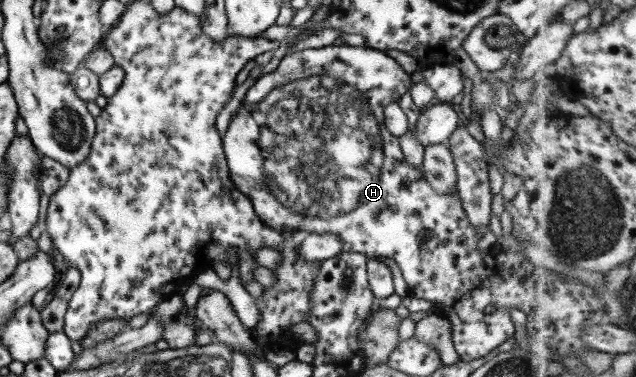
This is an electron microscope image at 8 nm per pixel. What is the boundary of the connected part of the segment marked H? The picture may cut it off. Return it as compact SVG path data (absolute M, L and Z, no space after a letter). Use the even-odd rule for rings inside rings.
M345 43L340 45L329 44L321 48L307 48L289 55L284 55L276 68L258 77L253 85L247 89L245 96L239 104L237 111L232 114L229 126L221 135L221 147L225 148L232 177L237 185L237 190L252 204L254 213L265 226L271 230L305 230L314 234L326 234L329 232L340 243L340 252L358 253L367 258L379 258L385 256L392 258L399 267L406 284L406 294L409 297L427 300L434 305L433 313L439 314L449 322L451 332L451 344L458 354L460 361L470 361L489 354L499 344L505 342L511 336L523 336L524 340L532 345L549 345L560 359L565 356L573 356L575 352L592 350L583 341L583 332L589 326L609 324L607 321L607 302L601 298L596 289L585 286L581 282L567 276L565 271L547 261L535 258L528 250L523 250L512 243L500 242L493 249L480 252L478 241L480 236L475 233L473 225L467 221L465 211L461 206L461 199L457 190L451 193L437 194L430 188L422 174L421 168L414 168L403 157L399 147L398 138L383 128L381 122L382 113L389 104L397 103L398 98L408 92L413 85L409 73L403 71L399 64L384 51L373 50L365 46L356 47ZM493 302L496 310L487 314L485 306Z

